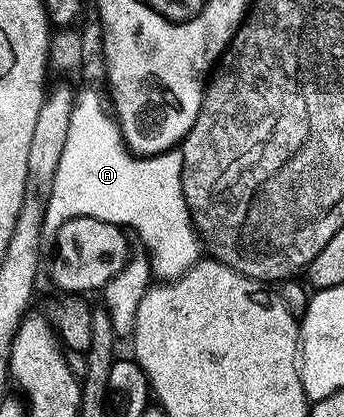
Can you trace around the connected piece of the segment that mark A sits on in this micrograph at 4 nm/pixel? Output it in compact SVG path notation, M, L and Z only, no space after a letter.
M85 89L80 93L81 91L75 97L67 143L63 147L53 186L45 202L44 232L49 235L56 234L60 225L64 221L70 221L72 217L94 217L126 230L134 229L138 239L142 241L138 242L148 253L152 276L165 283L176 281L203 257L202 242L193 227L193 220L189 217L183 199L180 148L171 149L157 157L138 157L130 153L121 138L121 128L118 127L112 112L106 106L105 109L101 106L100 95L93 89Z

